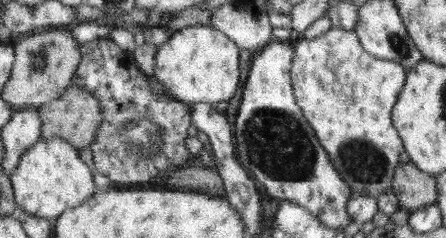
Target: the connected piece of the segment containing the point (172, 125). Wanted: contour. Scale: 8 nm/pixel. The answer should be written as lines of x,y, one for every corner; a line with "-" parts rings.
109,36
105,38
96,38
83,43
81,45
81,53
83,53
83,59
81,60
80,68
76,71
72,83
84,88
87,92
93,93
93,95
100,100
100,103
102,104
102,112
104,113
104,123
100,128
98,139
90,147
93,152
94,161
98,171
109,178
110,182
121,185
130,185
141,182
155,182
161,178
162,173
165,173
165,171
177,169
179,167
186,167
191,162
195,161
191,153
189,153
189,149
185,147
185,139
189,137
189,127
191,127
192,122
191,105
173,99
171,96
166,94
165,91
160,95
153,94
153,89
151,88
151,85
149,85
150,77
139,67
133,53
129,52
128,50
121,49
121,47
119,47
119,45
117,45
117,43
115,43
115,41
113,41

